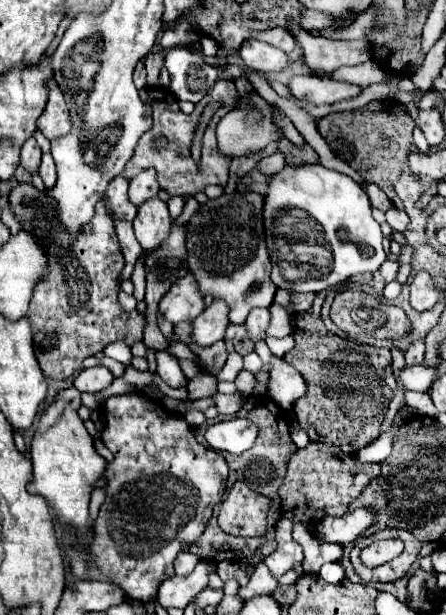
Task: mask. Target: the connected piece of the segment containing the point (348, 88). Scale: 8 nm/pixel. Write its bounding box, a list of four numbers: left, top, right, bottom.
[288,76,362,104]

